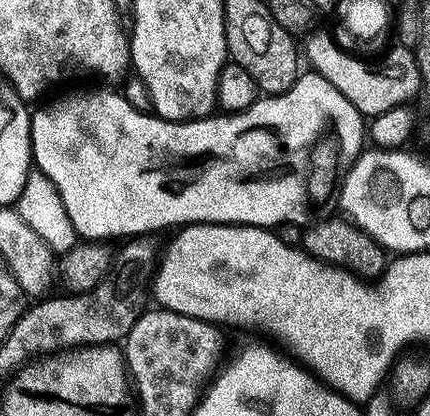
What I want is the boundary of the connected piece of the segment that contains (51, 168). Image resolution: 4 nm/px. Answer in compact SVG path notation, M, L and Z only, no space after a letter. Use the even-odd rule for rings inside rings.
M313 69L299 74L298 80L286 90L283 95L268 95L255 99L254 104L243 111L235 111L233 113L214 113L204 119L188 119L185 121L175 121L173 119L160 119L153 113L137 111L132 109L132 105L128 105L128 101L121 93L114 89L106 89L110 91L78 91L75 95L62 95L55 101L51 107L42 107L37 112L36 110L30 116L30 153L32 163L37 170L41 171L52 181L52 185L56 189L56 193L60 195L60 201L64 205L64 209L68 213L68 217L74 226L75 236L81 237L86 241L111 241L110 239L118 239L117 241L125 240L127 237L137 237L139 235L149 235L151 233L159 233L165 227L169 229L181 229L191 223L236 223L244 227L264 227L267 229L277 229L286 223L294 223L300 228L305 228L307 225L323 218L326 206L330 203L330 194L335 194L336 188L339 186L343 174L353 165L354 160L362 154L364 144L364 117L356 109L356 105L352 105L352 101L348 101L348 97L344 97L344 93L340 93L340 89L336 89L327 79L320 77Z

